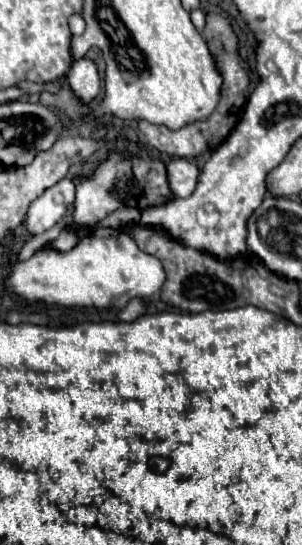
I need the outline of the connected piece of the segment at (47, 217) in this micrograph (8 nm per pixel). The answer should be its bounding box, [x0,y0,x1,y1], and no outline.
[26,178,76,234]

